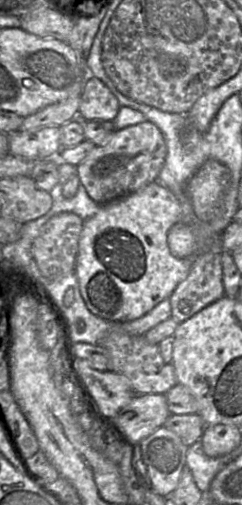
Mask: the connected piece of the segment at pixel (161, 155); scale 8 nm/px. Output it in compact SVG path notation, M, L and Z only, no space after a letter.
M144 121L115 131L105 144L95 146L77 166L77 174L90 198L104 205L156 181L166 155L162 132L154 123Z

